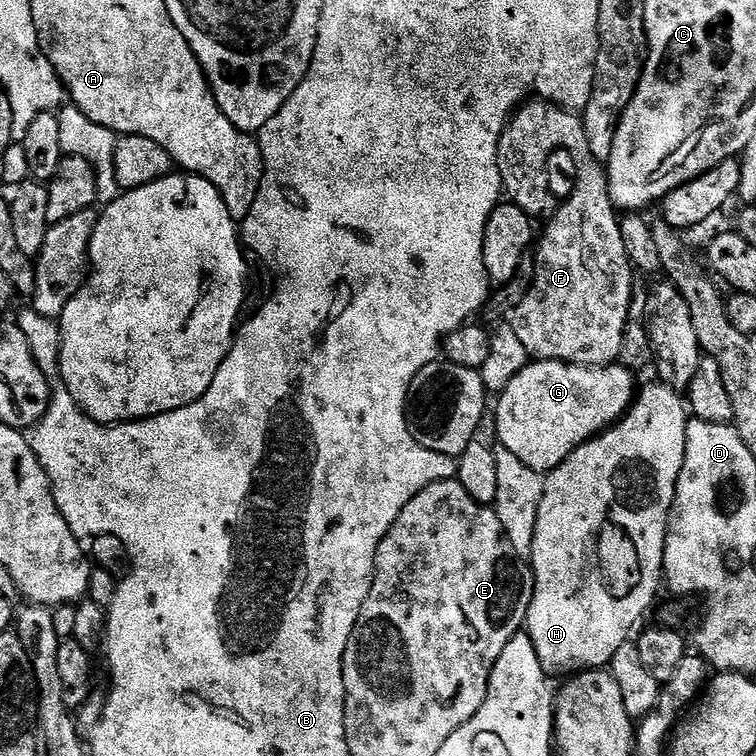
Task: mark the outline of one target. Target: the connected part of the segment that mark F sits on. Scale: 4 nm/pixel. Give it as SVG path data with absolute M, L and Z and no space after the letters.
M550 103L540 106L544 108L538 109L537 112L528 107L521 106L516 109L498 142L496 165L500 171L503 195L528 216L539 218L544 212L544 203L550 200L547 160L552 152L558 150L572 154L577 166L577 182L573 193L553 214L544 237L541 240L539 237L535 245L536 273L533 284L522 304L512 313L510 325L528 351L529 357L537 360L561 360L563 364L585 364L588 368L603 368L604 365L615 364L621 359L624 331L630 326L628 311L632 304L634 283L634 269L626 254L618 212L610 198L607 169L591 153L583 119L575 111Z

